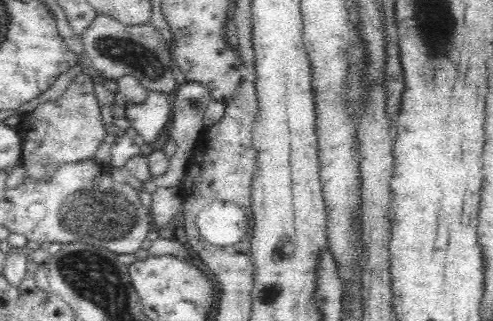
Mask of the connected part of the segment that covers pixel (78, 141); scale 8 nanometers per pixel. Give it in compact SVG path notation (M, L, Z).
M81 72L56 101L44 102L30 113L22 114L18 136L22 140L22 164L29 180L50 180L50 176L64 164L78 164L94 160L96 149L106 134L100 116L100 104L94 93L92 77Z

